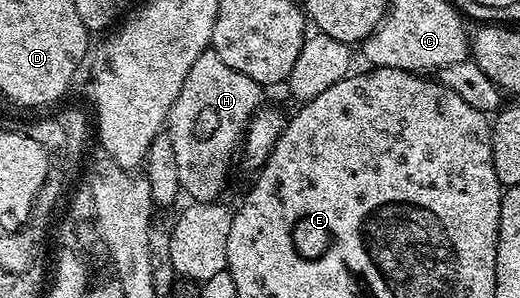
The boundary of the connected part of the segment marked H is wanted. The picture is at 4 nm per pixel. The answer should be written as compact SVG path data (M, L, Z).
M212 48L195 60L185 83L169 111L166 131L174 143L180 188L196 203L212 203L228 181L232 156L237 156L242 138L256 110L261 108L262 86L257 81L226 67Z

